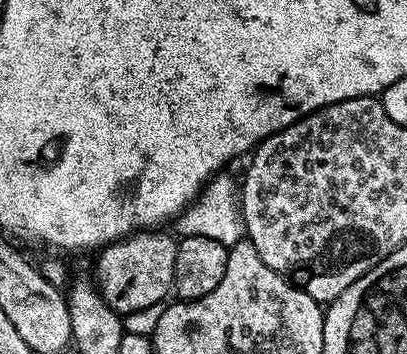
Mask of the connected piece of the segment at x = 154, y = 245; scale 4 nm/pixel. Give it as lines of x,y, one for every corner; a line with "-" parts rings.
149,229
121,237
115,243
109,243
99,252
100,261
96,267
95,278
98,280
100,296
123,317
130,313
138,313
138,309
150,309
150,305
164,303
174,291
174,265
178,261
178,239
175,234
167,235
164,229

